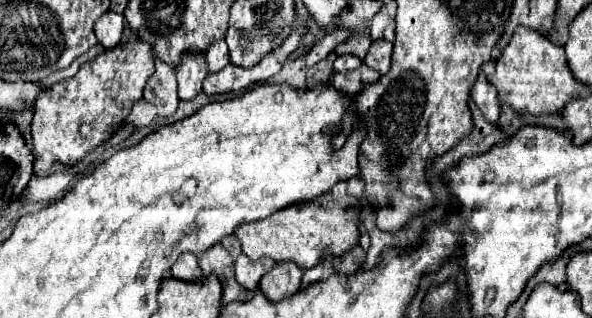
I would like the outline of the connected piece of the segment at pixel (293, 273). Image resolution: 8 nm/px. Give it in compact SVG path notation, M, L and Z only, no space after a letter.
M277 263L269 273L263 275L259 283L259 291L269 297L269 301L281 301L299 291L303 277L303 269L295 263Z

